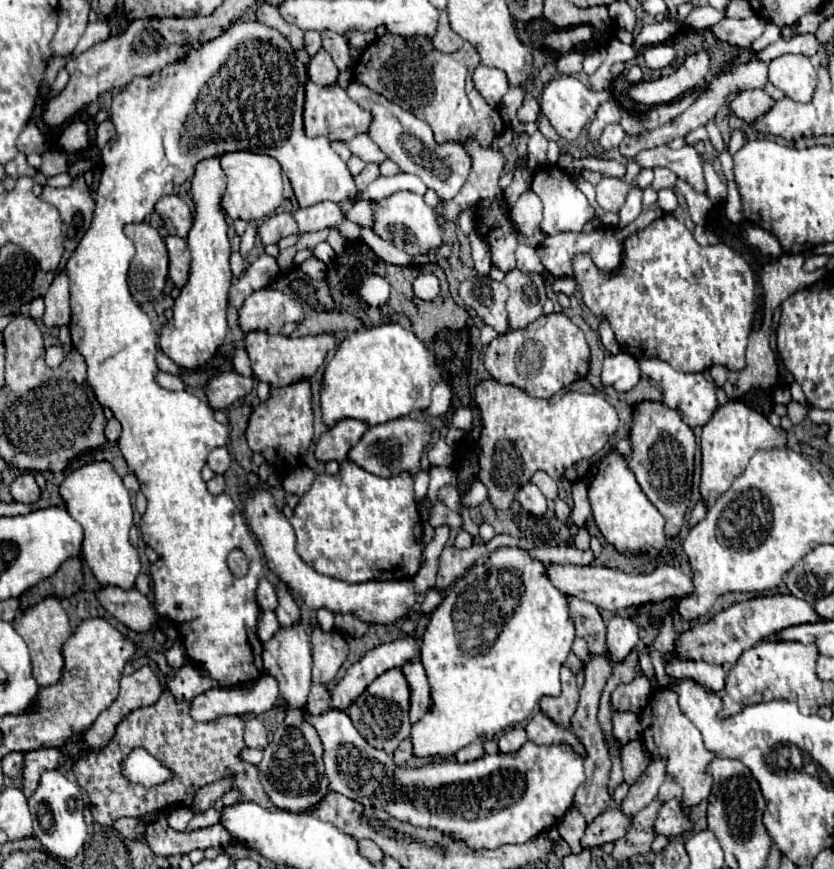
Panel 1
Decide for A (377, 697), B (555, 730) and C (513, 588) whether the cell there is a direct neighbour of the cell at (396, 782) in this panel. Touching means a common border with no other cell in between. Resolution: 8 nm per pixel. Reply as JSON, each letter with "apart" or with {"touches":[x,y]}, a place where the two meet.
{"A":{"touches":[364,737]},"B":{"touches":[558,744]},"C":{"touches":[443,758]}}

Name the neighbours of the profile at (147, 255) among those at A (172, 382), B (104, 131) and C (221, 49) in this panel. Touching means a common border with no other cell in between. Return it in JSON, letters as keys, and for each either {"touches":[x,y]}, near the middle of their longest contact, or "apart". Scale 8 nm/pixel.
{"A":"apart","B":"apart","C":{"touches":[132,260]}}

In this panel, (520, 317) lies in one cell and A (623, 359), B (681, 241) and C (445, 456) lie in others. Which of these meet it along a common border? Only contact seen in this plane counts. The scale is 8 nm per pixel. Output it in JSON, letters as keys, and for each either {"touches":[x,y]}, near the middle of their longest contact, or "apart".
{"A":"apart","B":"apart","C":"apart"}

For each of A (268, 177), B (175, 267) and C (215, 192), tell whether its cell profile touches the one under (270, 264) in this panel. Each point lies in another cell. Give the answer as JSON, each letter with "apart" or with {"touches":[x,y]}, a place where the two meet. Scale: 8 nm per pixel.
{"A":"apart","B":"apart","C":{"touches":[228,291]}}

